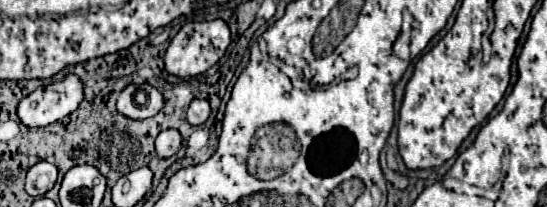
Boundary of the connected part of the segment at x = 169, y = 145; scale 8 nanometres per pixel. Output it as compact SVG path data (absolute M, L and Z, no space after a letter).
M168 128L168 130L162 130L156 138L156 154L160 158L170 158L174 156L182 146L182 136L178 130L174 128Z

